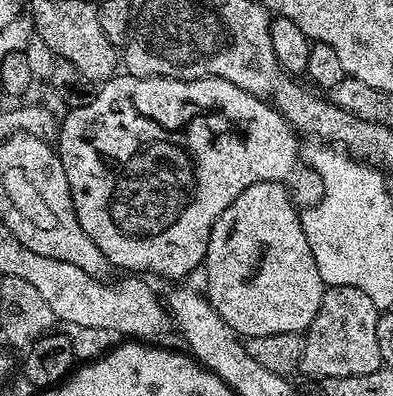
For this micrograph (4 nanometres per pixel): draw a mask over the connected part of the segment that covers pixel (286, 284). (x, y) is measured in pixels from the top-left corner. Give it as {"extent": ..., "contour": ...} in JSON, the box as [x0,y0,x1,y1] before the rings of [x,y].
{"extent":[204,181,328,339],"contour":[[[280,181],[252,183],[252,187],[240,191],[240,195],[232,199],[210,232],[204,262],[204,296],[220,319],[224,319],[231,331],[242,339],[285,333],[305,334],[312,319],[316,319],[316,311],[320,311],[322,297],[328,288],[320,279],[320,271],[316,271],[316,259],[312,259],[312,247],[308,247],[308,238],[304,236],[299,206],[294,206],[286,188]]]}

